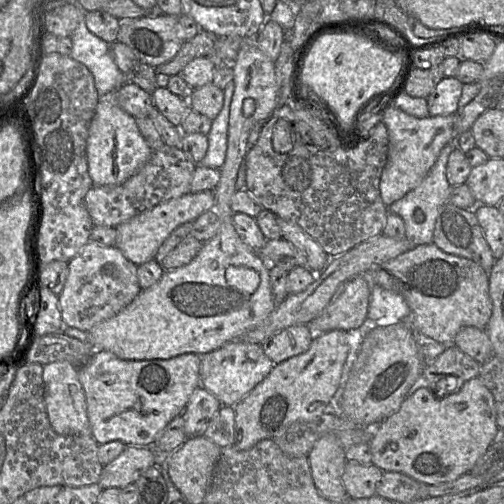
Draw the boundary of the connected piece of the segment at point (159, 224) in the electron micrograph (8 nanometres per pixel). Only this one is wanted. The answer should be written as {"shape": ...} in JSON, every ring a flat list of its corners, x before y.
{"shape":[[214,189,187,193,181,197,162,202,116,227,115,247,137,266,155,259,158,249,180,225,192,222,204,212,214,209]]}

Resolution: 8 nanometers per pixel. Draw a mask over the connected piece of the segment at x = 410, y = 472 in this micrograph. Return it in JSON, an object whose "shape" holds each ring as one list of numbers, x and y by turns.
{"shape":[[475,377,466,381,461,387,461,389,456,393,448,394,447,389,450,388,445,388,446,396,441,398,435,396,433,391,428,387,420,388,417,391,415,391,415,393,412,396,407,397,402,402,397,412,391,414,385,420,382,421,375,429,374,436,369,442,369,446,372,454,372,464,379,467,383,472,389,472,389,471,401,472,426,485,437,485,441,483,450,482,468,473,472,469,476,461,485,453,485,451,492,443,494,437,497,434,498,426,496,423,495,400,492,393,483,384,483,382,479,377]]}

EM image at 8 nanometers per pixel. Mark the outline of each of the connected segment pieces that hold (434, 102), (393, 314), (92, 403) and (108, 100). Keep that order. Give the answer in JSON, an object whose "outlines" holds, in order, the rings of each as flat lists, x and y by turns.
{"outlines":[[[444,77,426,98,429,116,455,114,462,88,463,83,456,77]],[[374,286,371,289,367,319,376,321,382,318,408,320,411,311,404,298,391,290]],[[110,351,94,352,90,360,79,367,79,381,85,392,92,437,99,445,121,441,128,447,151,448,167,424,182,414,192,393,200,386,200,366,201,357,194,353,170,359,125,360]],[[117,91,100,97,90,123,86,145,88,172,94,186,120,185,136,174,151,158,153,150,139,131,135,117,117,103]]]}

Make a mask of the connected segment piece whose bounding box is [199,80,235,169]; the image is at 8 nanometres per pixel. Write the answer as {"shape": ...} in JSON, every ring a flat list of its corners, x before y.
{"shape":[[232,80,224,89,224,104,218,116,212,120,211,130,207,135,208,150,199,164,201,166,220,169,225,162,228,143,230,105,234,94,234,88,235,85]]}

